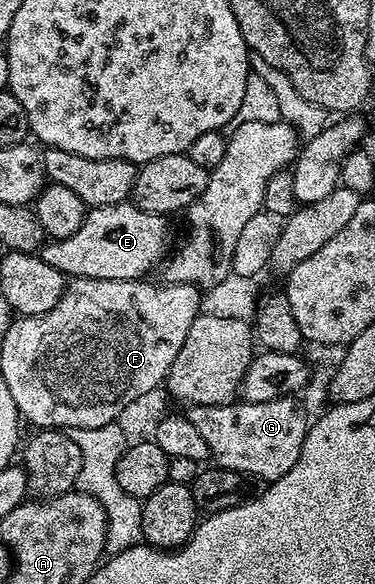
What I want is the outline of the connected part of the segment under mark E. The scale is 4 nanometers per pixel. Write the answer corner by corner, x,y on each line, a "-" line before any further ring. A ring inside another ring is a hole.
130,201
91,207
84,225
72,237
47,242
40,254
52,269
60,269
63,275
74,279
140,279
149,276
149,271
167,258
171,250
170,222
167,216
141,211

